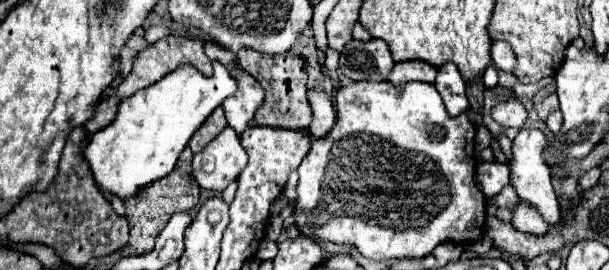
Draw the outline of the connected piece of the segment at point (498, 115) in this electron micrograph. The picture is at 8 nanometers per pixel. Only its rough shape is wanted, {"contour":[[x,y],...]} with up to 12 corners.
{"contour":[[520,99],[500,101],[492,119],[502,127],[522,127],[528,111]]}

